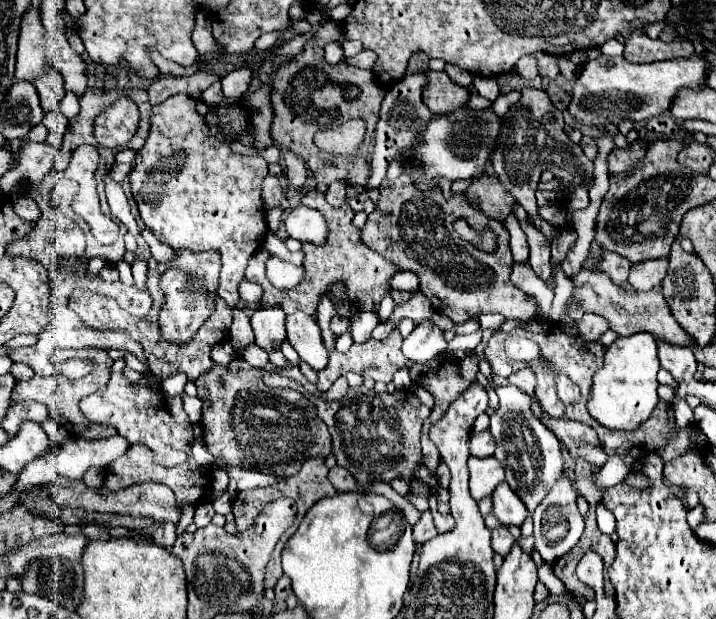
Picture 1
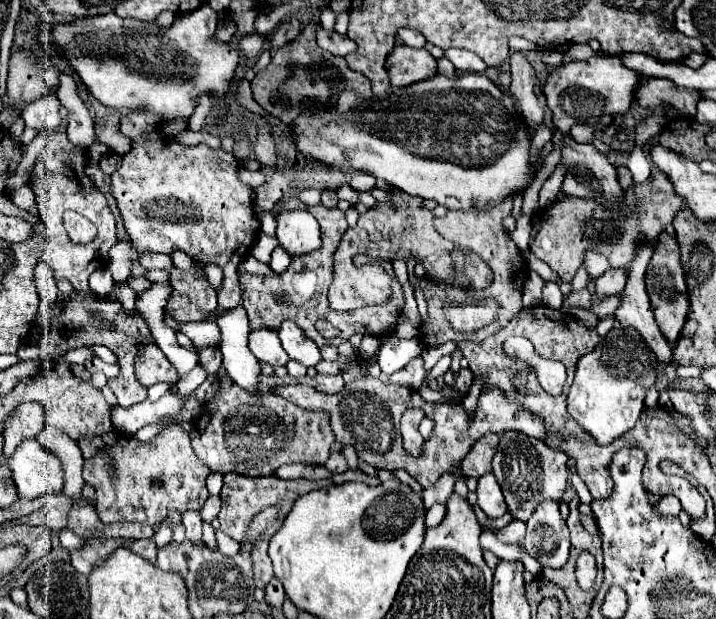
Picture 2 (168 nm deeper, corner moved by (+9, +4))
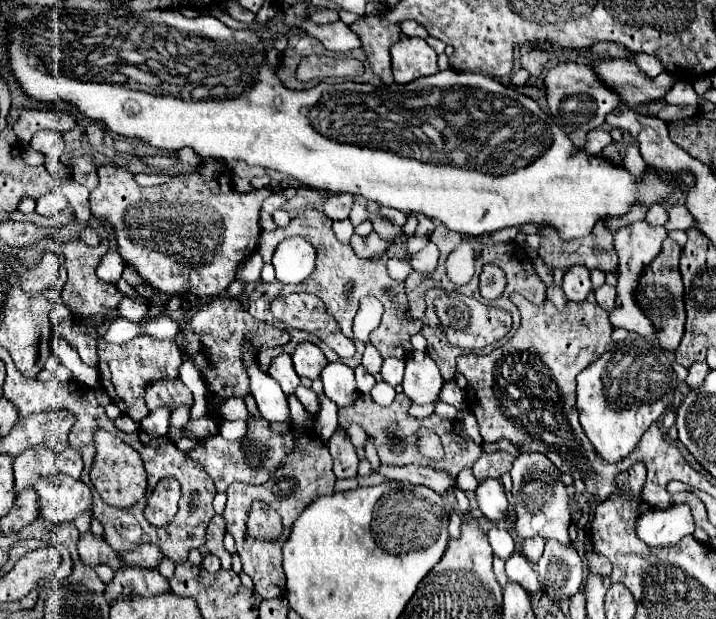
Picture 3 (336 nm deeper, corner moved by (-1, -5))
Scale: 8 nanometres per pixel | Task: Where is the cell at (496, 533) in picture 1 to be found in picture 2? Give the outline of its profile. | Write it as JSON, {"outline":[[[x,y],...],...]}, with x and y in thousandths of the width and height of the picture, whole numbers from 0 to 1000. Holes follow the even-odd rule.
{"outline":[[[715,840],[701,856],[693,856],[696,872],[701,872],[704,879],[729,879],[732,863],[735,863],[735,847],[732,843],[723,843],[723,840]]]}

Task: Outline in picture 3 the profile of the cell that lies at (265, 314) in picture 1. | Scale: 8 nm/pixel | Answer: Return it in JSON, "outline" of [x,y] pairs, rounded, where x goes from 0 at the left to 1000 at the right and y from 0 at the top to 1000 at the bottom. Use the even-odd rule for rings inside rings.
{"outline":[[[391,570],[385,580],[380,580],[374,606],[388,616],[388,622],[394,625],[397,635],[411,635],[411,628],[419,622],[419,609],[411,599],[408,580],[402,570]]]}

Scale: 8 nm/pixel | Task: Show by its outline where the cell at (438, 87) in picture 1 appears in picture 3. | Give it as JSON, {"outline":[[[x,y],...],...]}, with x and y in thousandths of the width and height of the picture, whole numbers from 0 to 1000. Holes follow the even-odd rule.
{"outline":[[[561,60],[545,79],[545,89],[550,131],[559,137],[615,115],[609,105],[609,82],[584,60]]]}

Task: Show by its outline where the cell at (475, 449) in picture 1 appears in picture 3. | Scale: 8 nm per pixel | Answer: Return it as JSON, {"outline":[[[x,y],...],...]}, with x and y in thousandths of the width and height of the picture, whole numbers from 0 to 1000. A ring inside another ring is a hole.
{"outline":[[[687,729],[687,732],[679,732],[670,735],[670,742],[662,748],[659,761],[662,761],[662,771],[668,777],[676,777],[676,774],[693,774],[693,771],[701,771],[704,764],[712,761],[715,754],[715,745],[718,738],[712,732],[704,732],[704,729]]]}

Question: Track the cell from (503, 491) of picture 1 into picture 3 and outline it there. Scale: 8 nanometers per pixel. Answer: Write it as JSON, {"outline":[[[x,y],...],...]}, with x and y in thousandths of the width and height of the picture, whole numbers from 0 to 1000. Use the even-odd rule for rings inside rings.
{"outline":[[[679,774],[665,790],[665,809],[670,826],[690,845],[704,842],[709,829],[709,806],[707,790],[698,774]]]}

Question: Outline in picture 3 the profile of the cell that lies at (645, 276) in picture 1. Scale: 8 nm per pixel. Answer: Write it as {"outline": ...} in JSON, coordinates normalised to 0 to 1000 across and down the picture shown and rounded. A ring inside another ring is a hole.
{"outline":[[[841,460],[832,473],[832,489],[844,499],[844,502],[855,502],[860,499],[860,464],[852,464],[852,460]]]}

